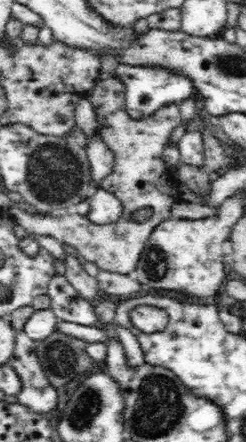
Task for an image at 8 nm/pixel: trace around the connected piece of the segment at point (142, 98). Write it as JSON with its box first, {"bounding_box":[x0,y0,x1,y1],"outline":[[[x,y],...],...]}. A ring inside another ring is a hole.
{"bounding_box":[115,64,194,120],"outline":[[[119,64],[115,73],[125,87],[126,111],[135,120],[151,116],[161,107],[168,106],[169,103],[179,104],[182,100],[191,97],[194,91],[193,83],[189,78],[165,71],[165,69],[130,67],[127,64]]]}

